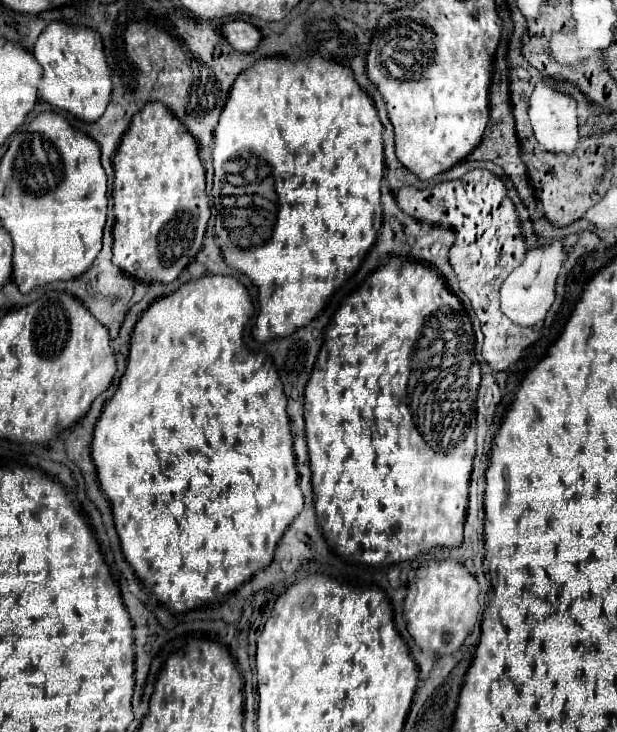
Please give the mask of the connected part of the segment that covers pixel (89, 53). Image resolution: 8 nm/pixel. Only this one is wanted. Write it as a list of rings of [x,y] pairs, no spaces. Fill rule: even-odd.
[[[53,21],[39,35],[33,47],[33,55],[43,67],[39,81],[39,97],[43,101],[65,109],[83,121],[97,121],[103,115],[111,99],[113,71],[107,63],[105,45],[97,31],[83,25]]]

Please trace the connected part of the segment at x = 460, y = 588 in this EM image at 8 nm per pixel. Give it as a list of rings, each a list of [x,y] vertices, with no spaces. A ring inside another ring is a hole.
[[[455,559],[429,561],[427,565],[409,573],[409,593],[405,597],[403,615],[407,629],[417,645],[433,655],[447,655],[457,651],[479,617],[479,583],[469,569]]]

